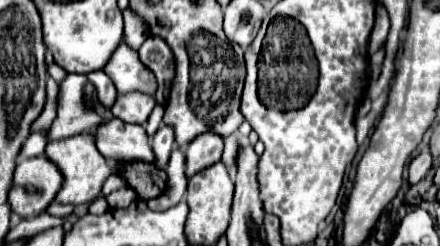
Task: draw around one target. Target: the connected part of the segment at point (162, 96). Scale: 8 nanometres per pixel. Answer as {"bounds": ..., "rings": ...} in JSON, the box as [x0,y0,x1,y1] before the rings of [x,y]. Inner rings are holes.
{"bounds":[139,36,175,106],"rings":[[[149,36],[147,42],[139,48],[139,60],[155,74],[155,80],[159,84],[155,100],[157,104],[165,106],[169,100],[169,88],[175,78],[175,62],[171,48],[157,36]]]}

